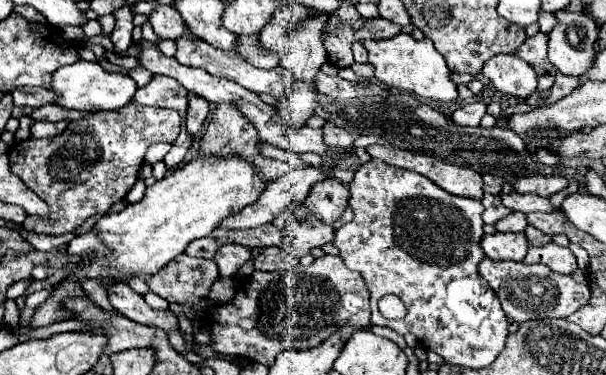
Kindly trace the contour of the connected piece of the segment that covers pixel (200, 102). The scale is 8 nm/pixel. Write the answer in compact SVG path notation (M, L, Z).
M189 94L187 102L189 102L189 108L187 108L185 126L187 126L189 134L195 136L201 130L205 118L209 114L209 102L203 96L197 96L197 94Z

